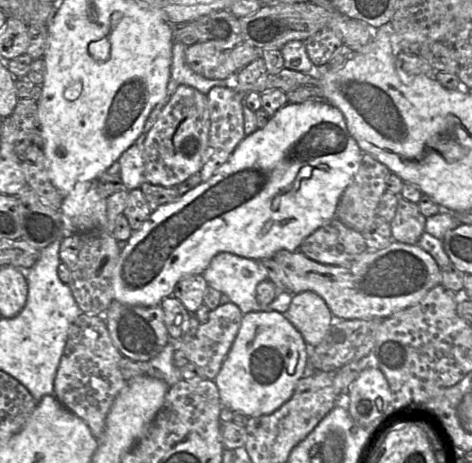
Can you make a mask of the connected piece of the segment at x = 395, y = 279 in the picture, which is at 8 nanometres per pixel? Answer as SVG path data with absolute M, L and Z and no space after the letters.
M392 241L387 247L366 250L348 264L334 266L314 261L300 250L280 250L273 257L286 276L291 294L312 291L329 307L335 320L387 319L418 303L433 287L441 284L441 268L418 244Z

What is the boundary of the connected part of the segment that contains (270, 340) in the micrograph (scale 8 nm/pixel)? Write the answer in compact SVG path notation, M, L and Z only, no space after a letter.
M258 311L244 314L232 347L214 379L222 406L249 418L275 412L291 398L298 381L309 372L309 354L310 347L285 314L278 311Z

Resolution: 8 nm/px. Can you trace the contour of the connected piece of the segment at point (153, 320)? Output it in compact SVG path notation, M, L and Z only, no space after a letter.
M114 300L104 314L104 321L114 345L123 356L133 361L144 362L154 358L171 341L161 305L145 307Z

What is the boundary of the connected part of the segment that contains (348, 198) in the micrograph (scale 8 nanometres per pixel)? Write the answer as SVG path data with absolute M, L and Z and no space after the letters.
M364 153L352 183L341 195L336 218L363 233L377 215L377 206L386 192L390 173L384 164Z

